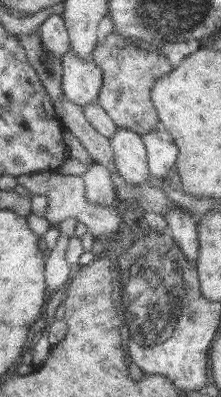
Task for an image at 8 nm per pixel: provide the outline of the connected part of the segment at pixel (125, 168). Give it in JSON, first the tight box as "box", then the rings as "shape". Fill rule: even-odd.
{"box":[109,127,151,188],"shape":[[[118,127],[109,142],[114,154],[115,167],[120,173],[120,178],[126,182],[126,186],[138,188],[149,184],[151,172],[141,136],[132,130]]]}

